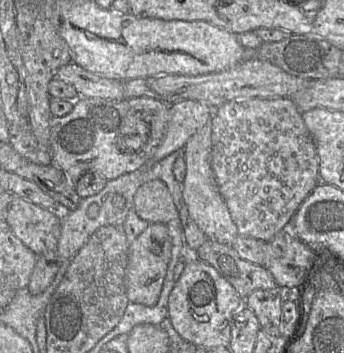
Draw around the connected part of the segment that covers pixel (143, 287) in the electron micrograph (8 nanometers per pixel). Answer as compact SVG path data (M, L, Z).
M150 223L130 244L126 266L126 292L129 302L149 307L157 303L167 273L171 249L167 225L163 223Z

